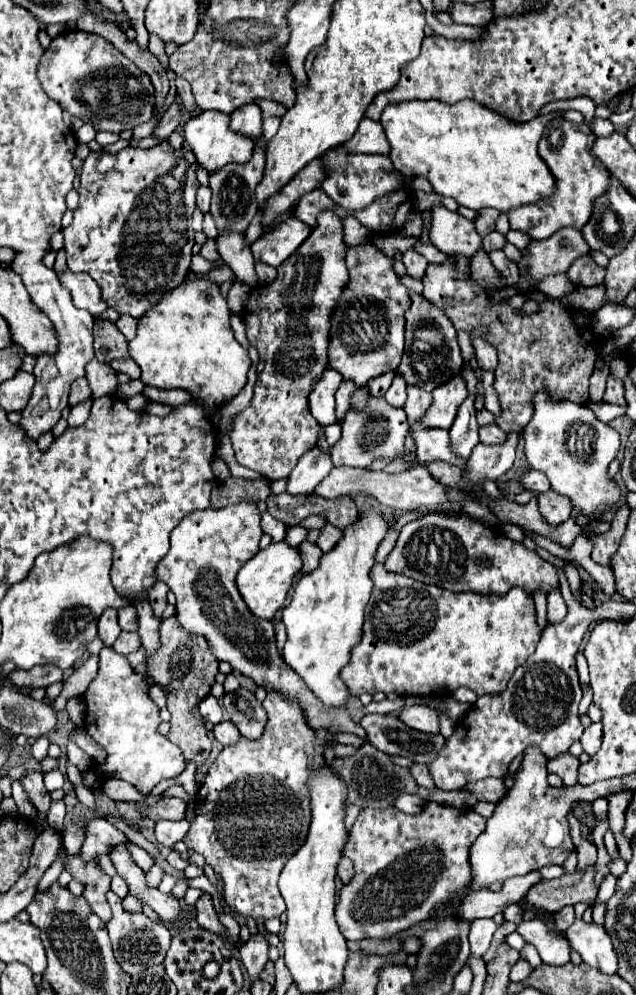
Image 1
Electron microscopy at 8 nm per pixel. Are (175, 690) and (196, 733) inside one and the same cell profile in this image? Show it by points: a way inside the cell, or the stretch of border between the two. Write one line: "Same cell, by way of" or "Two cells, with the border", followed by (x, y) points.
Same cell, by way of (178, 714)

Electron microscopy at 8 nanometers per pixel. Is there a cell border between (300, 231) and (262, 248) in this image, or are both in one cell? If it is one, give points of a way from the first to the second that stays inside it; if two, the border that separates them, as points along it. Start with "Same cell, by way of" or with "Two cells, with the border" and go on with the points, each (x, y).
Same cell, by way of (275, 237)

